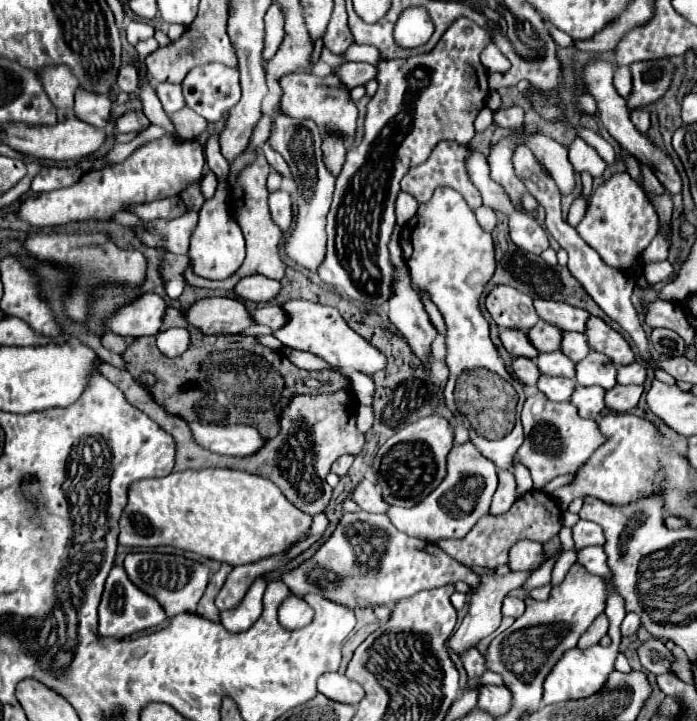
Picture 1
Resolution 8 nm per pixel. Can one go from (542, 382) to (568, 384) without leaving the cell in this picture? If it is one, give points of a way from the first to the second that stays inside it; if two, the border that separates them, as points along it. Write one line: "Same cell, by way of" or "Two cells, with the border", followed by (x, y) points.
Same cell, by way of (555, 386)

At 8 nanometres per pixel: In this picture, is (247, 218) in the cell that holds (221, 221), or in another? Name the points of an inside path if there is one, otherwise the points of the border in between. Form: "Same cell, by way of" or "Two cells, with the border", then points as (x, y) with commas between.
Two cells, with the border (231, 275), (239, 269), (246, 257), (246, 241), (242, 229), (235, 221), (229, 209), (231, 183)

